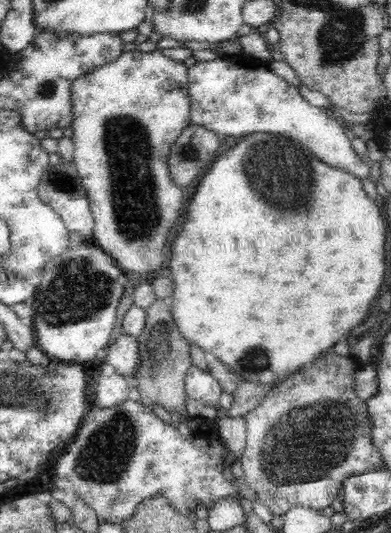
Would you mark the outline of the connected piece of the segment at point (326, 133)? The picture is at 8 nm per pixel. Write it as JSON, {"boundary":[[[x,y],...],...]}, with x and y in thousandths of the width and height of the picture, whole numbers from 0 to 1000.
{"boundary":[[[611,99],[611,101],[588,101],[575,105],[563,105],[540,114],[504,116],[499,122],[486,126],[478,131],[481,141],[481,169],[488,184],[486,197],[486,214],[488,214],[488,231],[499,231],[504,236],[519,236],[560,251],[563,255],[596,253],[596,257],[616,257],[629,255],[645,250],[691,250],[691,251],[719,251],[749,265],[757,265],[772,276],[780,276],[790,281],[816,302],[826,302],[826,306],[836,306],[836,310],[857,310],[857,313],[867,313],[867,317],[882,317],[887,325],[903,325],[908,332],[918,336],[934,336],[944,332],[944,315],[949,306],[934,304],[916,289],[908,285],[908,280],[898,274],[898,259],[887,255],[887,244],[872,240],[872,235],[857,225],[839,220],[831,210],[831,205],[818,201],[801,201],[767,174],[765,169],[742,159],[734,152],[724,150],[708,139],[693,135],[683,118],[673,116],[665,111],[657,111],[647,105],[637,105],[632,99]]]}

